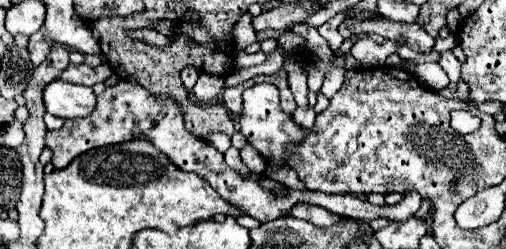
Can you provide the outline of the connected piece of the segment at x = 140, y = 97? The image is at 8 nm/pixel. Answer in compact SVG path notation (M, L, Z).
M120 80L118 84L106 88L100 96L96 96L96 108L90 116L86 118L74 118L74 120L64 120L64 126L60 130L48 130L46 132L46 146L52 150L52 164L54 168L66 168L76 156L88 152L90 148L98 146L112 146L112 144L122 144L130 142L136 138L146 138L152 142L174 166L182 168L184 172L194 172L200 178L204 178L214 190L220 192L220 196L230 202L238 204L244 212L248 212L252 218L260 222L270 222L282 216L288 216L292 206L304 202L304 204L314 204L322 206L328 212L334 212L336 216L342 218L356 218L356 220L374 220L378 216L390 218L390 220L408 220L414 216L422 204L422 196L416 190L408 190L402 198L400 204L396 206L372 206L368 200L352 194L324 194L324 192L310 192L310 190L296 190L296 188L286 188L284 194L274 194L272 190L264 188L260 184L264 174L250 172L248 176L242 176L240 172L232 170L226 162L222 152L218 152L212 144L206 140L198 140L194 134L190 134L184 128L184 118L182 118L182 108L180 104L166 96L166 94L150 94L146 88L140 84L132 84L130 80Z

